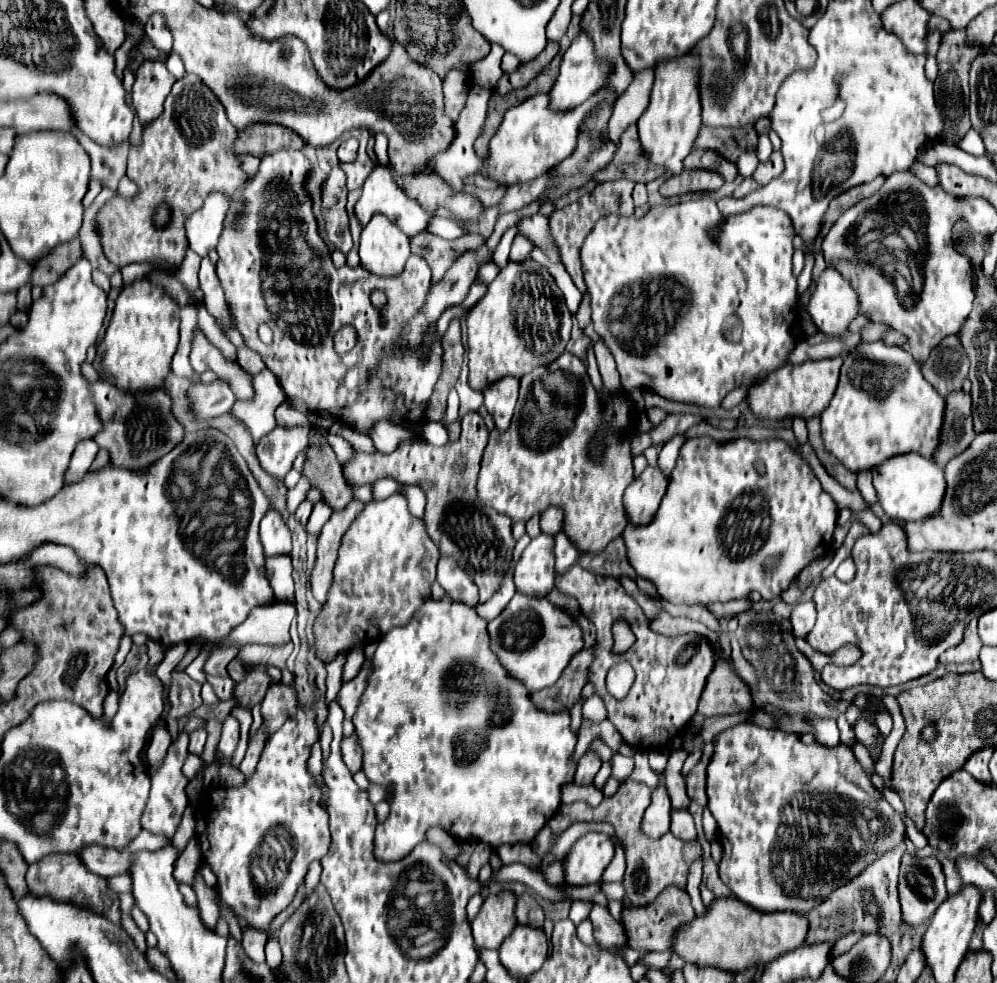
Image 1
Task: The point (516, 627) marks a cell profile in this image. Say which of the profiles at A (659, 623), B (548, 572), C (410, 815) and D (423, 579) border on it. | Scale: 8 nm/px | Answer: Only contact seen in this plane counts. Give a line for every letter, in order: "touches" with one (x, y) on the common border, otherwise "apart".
A: apart
B: touches (531, 595)
C: touches (501, 664)
D: apart

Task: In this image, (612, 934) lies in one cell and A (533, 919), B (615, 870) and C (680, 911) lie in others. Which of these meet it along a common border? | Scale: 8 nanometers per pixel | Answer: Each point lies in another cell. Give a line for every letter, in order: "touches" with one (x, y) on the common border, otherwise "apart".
A: apart
B: apart
C: touches (625, 931)

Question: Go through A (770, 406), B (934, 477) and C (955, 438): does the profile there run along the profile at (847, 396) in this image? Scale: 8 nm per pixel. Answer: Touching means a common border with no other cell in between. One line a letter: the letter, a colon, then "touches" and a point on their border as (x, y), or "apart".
A: touches (836, 386)
B: touches (902, 453)
C: touches (941, 428)

